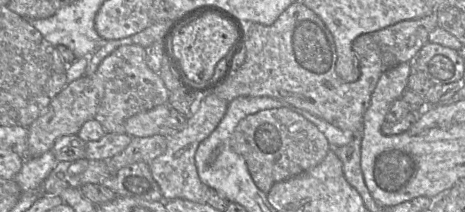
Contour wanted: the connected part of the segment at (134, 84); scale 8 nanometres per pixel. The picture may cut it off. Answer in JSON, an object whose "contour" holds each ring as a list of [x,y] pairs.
{"contour":[[[123,45],[107,56],[95,74],[103,80],[105,93],[95,119],[107,133],[126,134],[125,122],[128,118],[157,106],[168,103],[169,91],[158,73],[147,65],[146,48],[140,45]]]}

